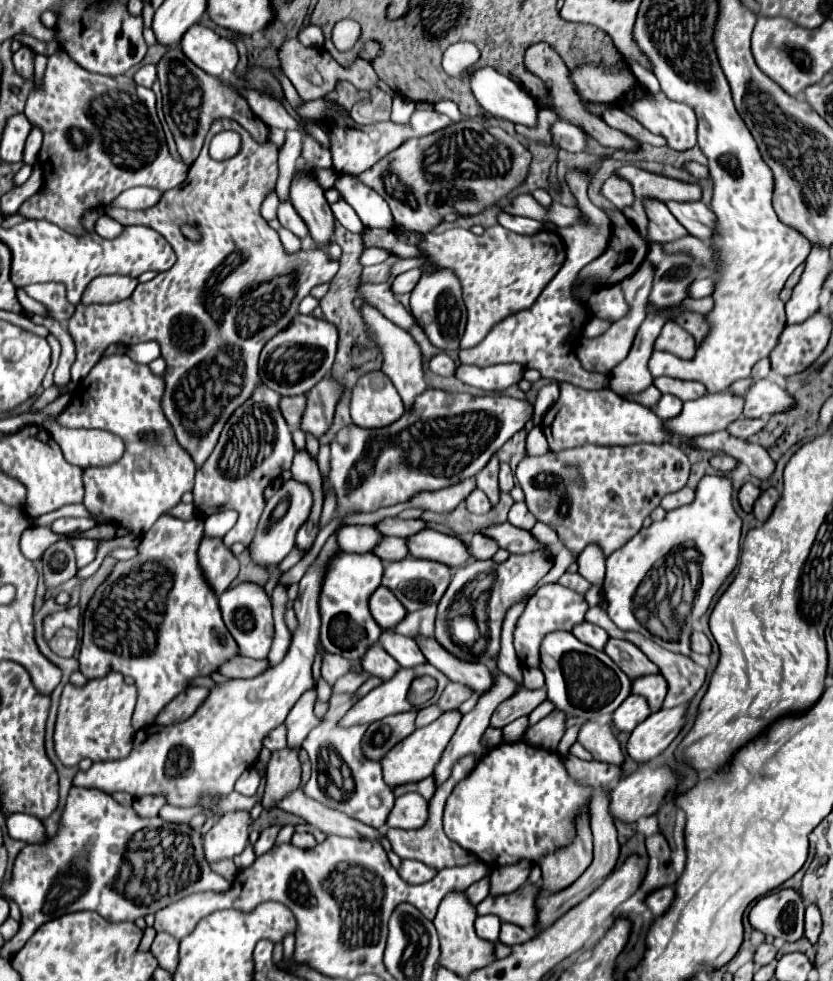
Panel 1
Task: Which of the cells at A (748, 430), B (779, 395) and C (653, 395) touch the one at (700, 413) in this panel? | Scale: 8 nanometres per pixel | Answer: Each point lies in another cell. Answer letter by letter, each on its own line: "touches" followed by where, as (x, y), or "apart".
A: touches (732, 421)
B: touches (743, 406)
C: apart

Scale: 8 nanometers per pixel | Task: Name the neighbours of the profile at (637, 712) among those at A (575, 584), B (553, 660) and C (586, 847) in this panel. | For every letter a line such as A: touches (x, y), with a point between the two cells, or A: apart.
A: apart
B: touches (620, 705)
C: apart

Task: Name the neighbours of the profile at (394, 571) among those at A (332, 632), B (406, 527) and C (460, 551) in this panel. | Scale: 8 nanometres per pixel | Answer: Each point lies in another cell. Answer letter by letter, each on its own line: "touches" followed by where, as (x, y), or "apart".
A: touches (383, 573)
B: apart
C: touches (433, 560)

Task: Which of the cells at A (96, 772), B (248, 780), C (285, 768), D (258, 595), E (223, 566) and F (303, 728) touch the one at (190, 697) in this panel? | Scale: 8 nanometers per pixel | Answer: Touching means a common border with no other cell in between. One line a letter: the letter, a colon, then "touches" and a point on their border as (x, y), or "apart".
A: touches (185, 719)
B: apart
C: apart
D: apart
E: apart
F: apart

